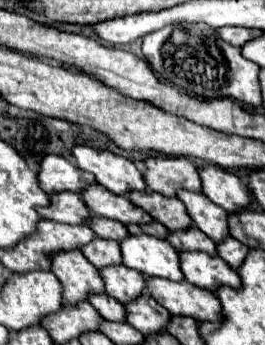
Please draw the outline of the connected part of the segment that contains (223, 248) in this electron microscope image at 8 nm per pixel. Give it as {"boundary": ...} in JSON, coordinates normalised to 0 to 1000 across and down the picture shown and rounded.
{"boundary":[[[868,681],[845,699],[830,699],[830,710],[815,710],[815,728],[875,780],[898,780],[913,768],[921,745],[936,739],[936,716]]]}

